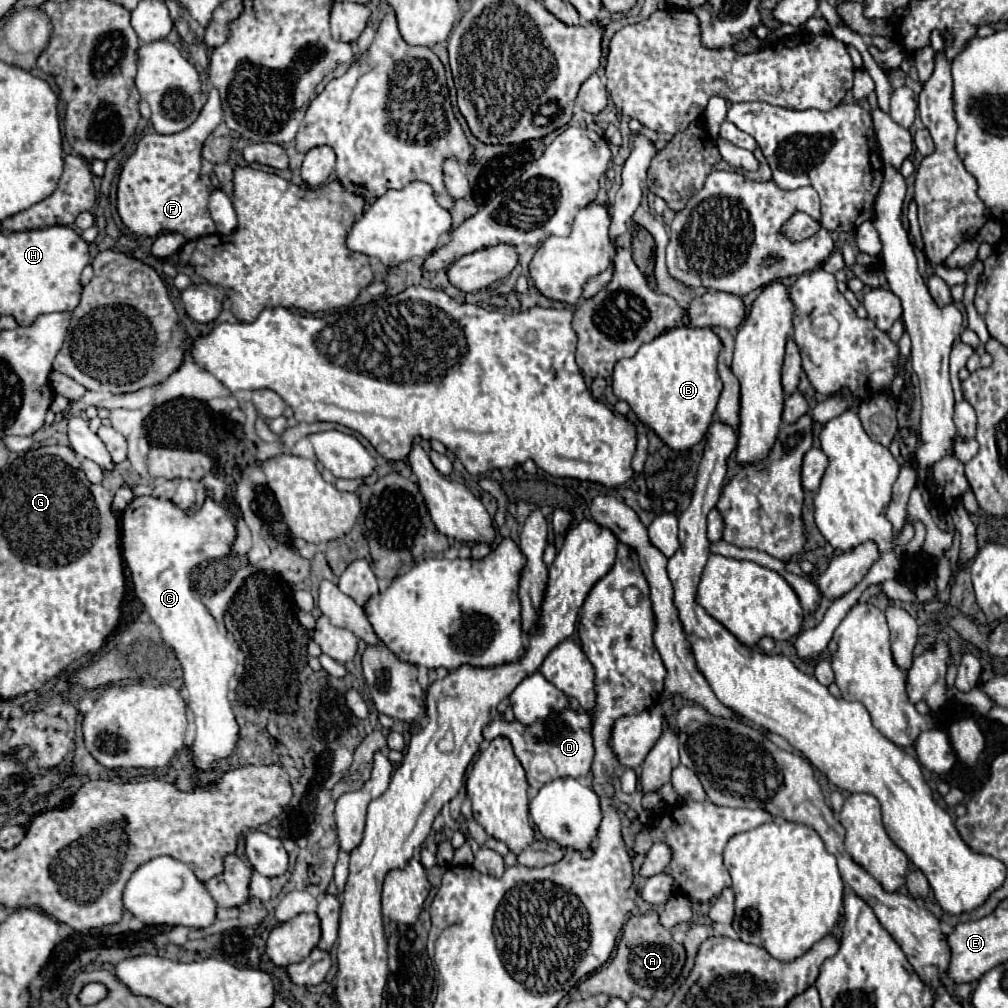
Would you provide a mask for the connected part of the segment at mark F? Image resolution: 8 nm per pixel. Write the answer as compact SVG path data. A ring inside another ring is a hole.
M213 88L199 118L189 128L169 136L151 132L139 140L137 150L125 162L117 184L117 210L123 224L131 232L151 238L161 232L179 232L185 236L185 240L215 232L215 224L207 208L209 188L201 184L199 170L203 142L221 120L221 100Z

